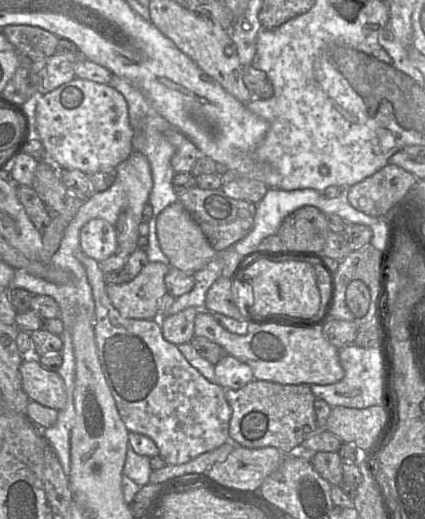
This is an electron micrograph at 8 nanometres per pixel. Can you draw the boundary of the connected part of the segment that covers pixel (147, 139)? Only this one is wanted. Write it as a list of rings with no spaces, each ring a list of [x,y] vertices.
[[[113,75],[109,83],[113,88],[119,91],[125,98],[128,106],[128,115],[133,128],[133,151],[141,152],[145,155],[150,163],[153,187],[149,195],[149,202],[152,206],[152,217],[148,222],[148,248],[146,254],[149,262],[161,262],[169,264],[169,260],[162,252],[157,234],[156,221],[159,213],[167,206],[178,201],[178,194],[172,186],[172,178],[176,173],[171,165],[171,159],[175,152],[174,146],[166,138],[166,130],[171,126],[152,106],[150,101],[145,97],[142,91],[134,83],[125,77]]]

